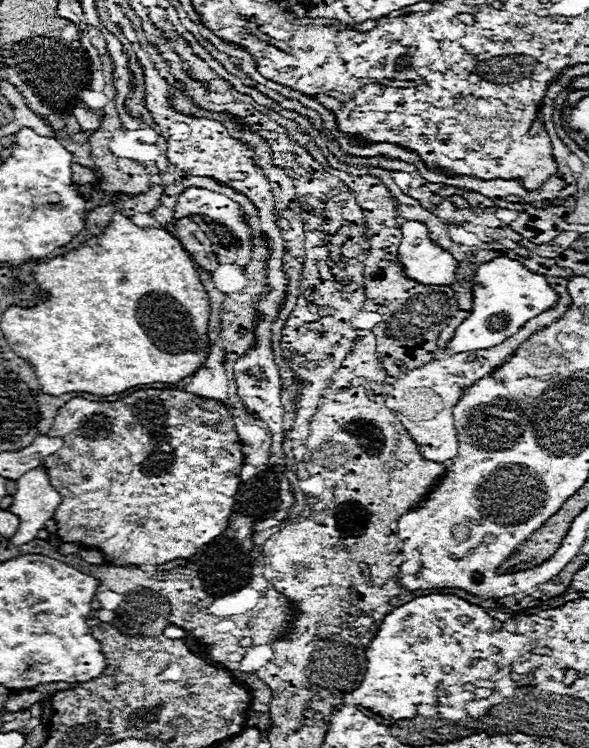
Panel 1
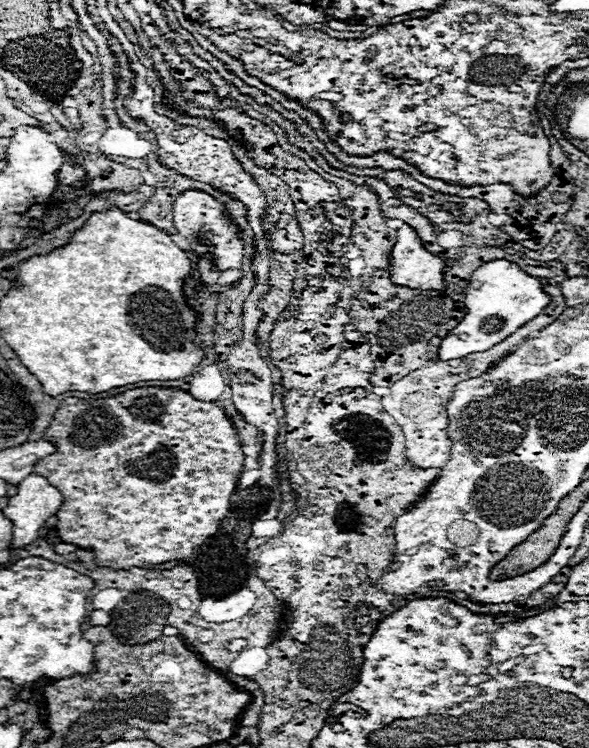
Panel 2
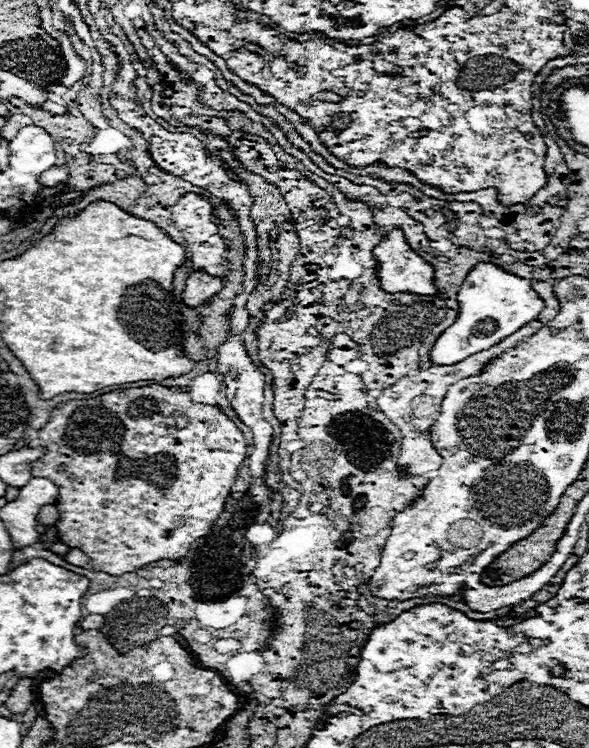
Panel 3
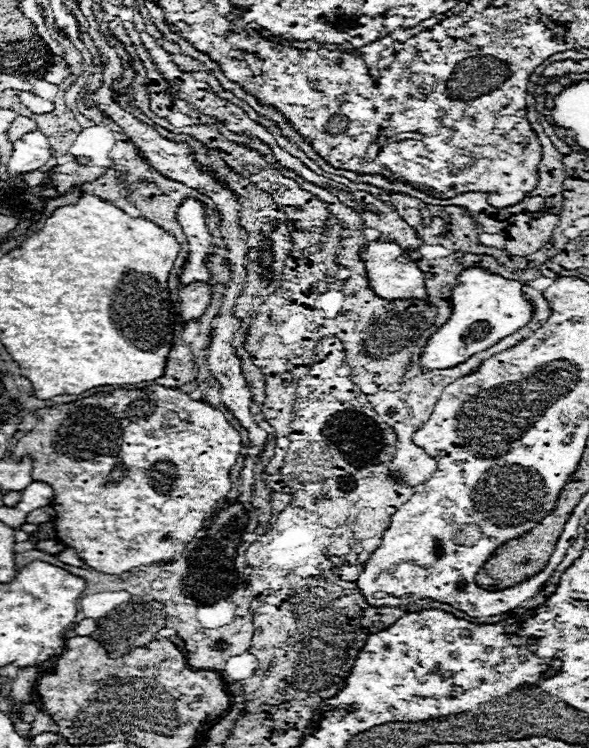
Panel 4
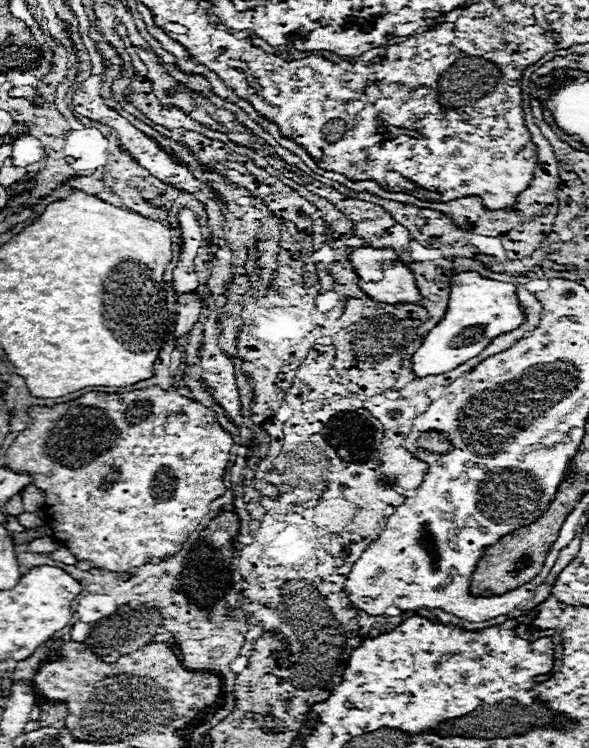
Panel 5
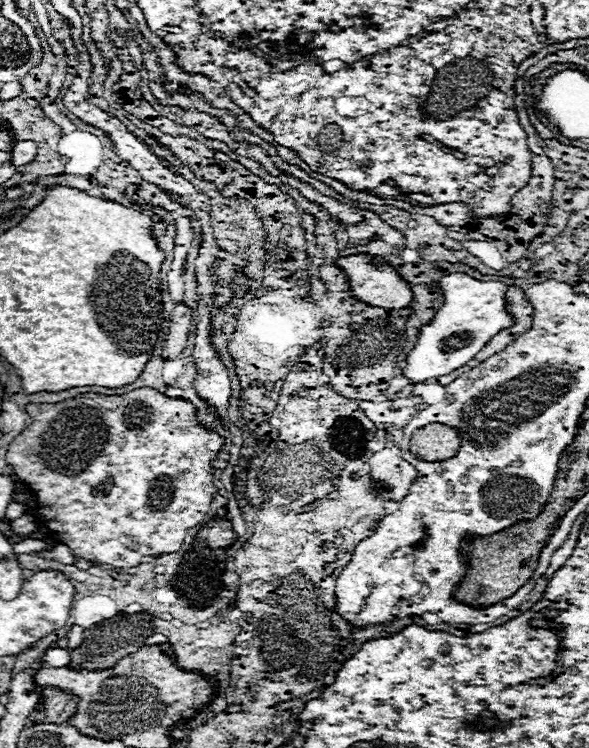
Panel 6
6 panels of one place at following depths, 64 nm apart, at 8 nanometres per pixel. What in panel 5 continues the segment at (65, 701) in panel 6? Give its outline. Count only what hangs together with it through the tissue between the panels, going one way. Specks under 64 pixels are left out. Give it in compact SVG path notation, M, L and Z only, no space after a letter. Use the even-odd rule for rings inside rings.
M46 702L46 704L40 706L38 726L40 728L46 728L46 726L50 726L50 728L62 728L64 726L64 718L68 716L66 712L68 712L66 704L60 704L60 702L58 704L50 704L50 702Z

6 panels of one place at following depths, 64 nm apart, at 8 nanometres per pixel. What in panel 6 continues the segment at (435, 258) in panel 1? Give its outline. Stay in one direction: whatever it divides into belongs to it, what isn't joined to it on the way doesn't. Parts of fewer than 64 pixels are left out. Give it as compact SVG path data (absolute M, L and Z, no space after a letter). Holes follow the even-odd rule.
M352 254L346 258L340 258L336 262L336 266L340 266L348 276L350 276L350 286L352 286L352 294L370 304L370 306L380 306L380 308L404 308L412 302L412 288L410 284L384 260L380 260L378 256L370 256L370 254Z

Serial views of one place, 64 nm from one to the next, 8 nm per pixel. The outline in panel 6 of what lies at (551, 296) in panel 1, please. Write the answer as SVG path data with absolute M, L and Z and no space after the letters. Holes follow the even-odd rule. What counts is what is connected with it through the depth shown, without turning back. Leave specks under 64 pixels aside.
M464 272L448 274L438 284L444 290L444 306L438 310L432 324L420 330L418 344L406 358L404 376L408 376L410 382L424 382L450 374L472 360L498 330L514 326L514 318L506 310L506 284L476 280Z

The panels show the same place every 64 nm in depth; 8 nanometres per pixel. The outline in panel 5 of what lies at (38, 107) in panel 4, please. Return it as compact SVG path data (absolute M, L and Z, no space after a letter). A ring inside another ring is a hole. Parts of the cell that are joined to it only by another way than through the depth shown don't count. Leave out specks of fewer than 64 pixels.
M14 86L14 88L10 88L8 94L14 96L14 98L26 98L28 102L36 102L36 104L42 104L44 102L44 98L38 96L30 86Z

